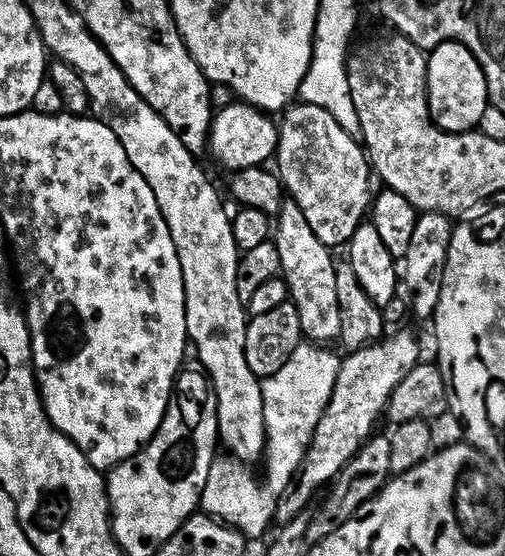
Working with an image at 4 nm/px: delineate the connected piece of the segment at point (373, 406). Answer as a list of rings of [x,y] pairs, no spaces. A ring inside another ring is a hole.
[[[406,330],[392,334],[383,337],[381,342],[373,342],[371,346],[347,353],[342,358],[332,400],[312,436],[312,444],[302,462],[302,469],[276,504],[273,521],[275,527],[286,526],[296,520],[296,516],[311,509],[310,501],[318,493],[321,495],[341,475],[342,469],[358,455],[359,448],[370,441],[375,433],[374,425],[383,421],[392,392],[400,384],[400,380],[404,380],[404,376],[408,376],[408,372],[419,365],[421,358],[418,357],[422,350],[418,347],[417,340]]]

